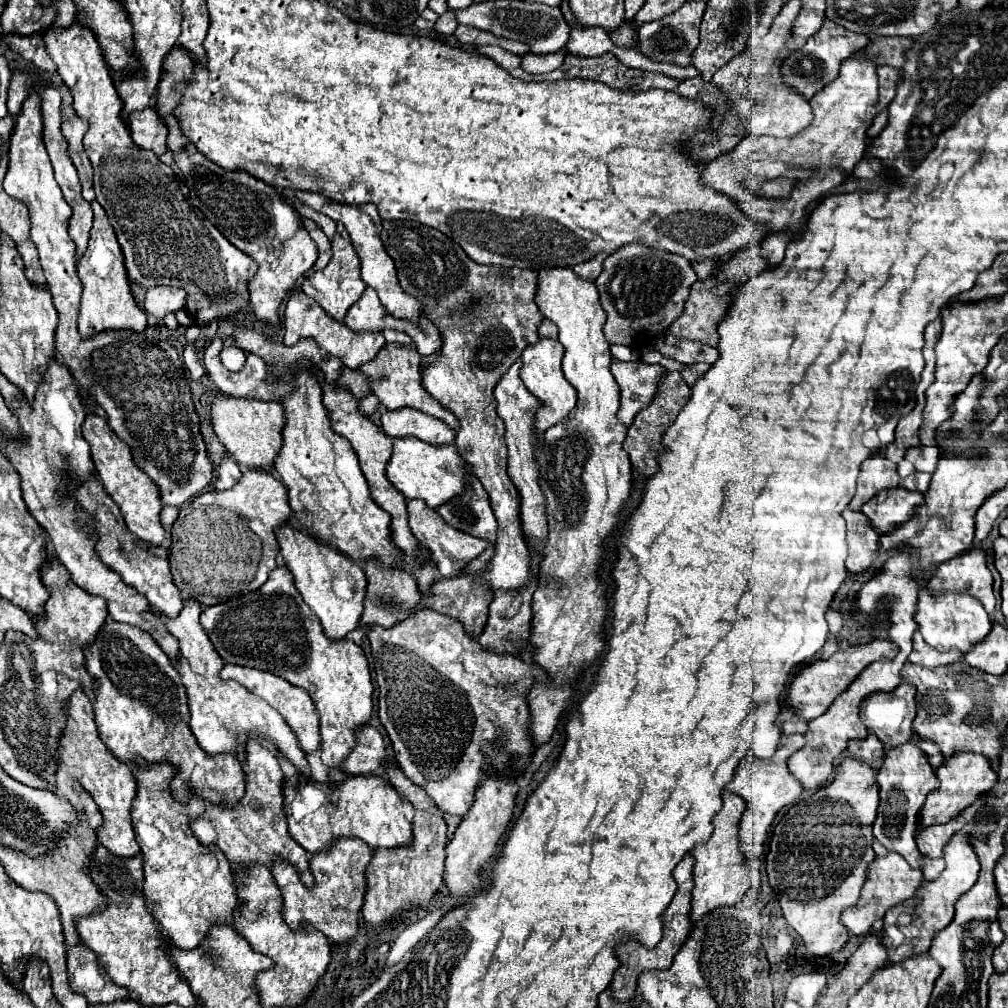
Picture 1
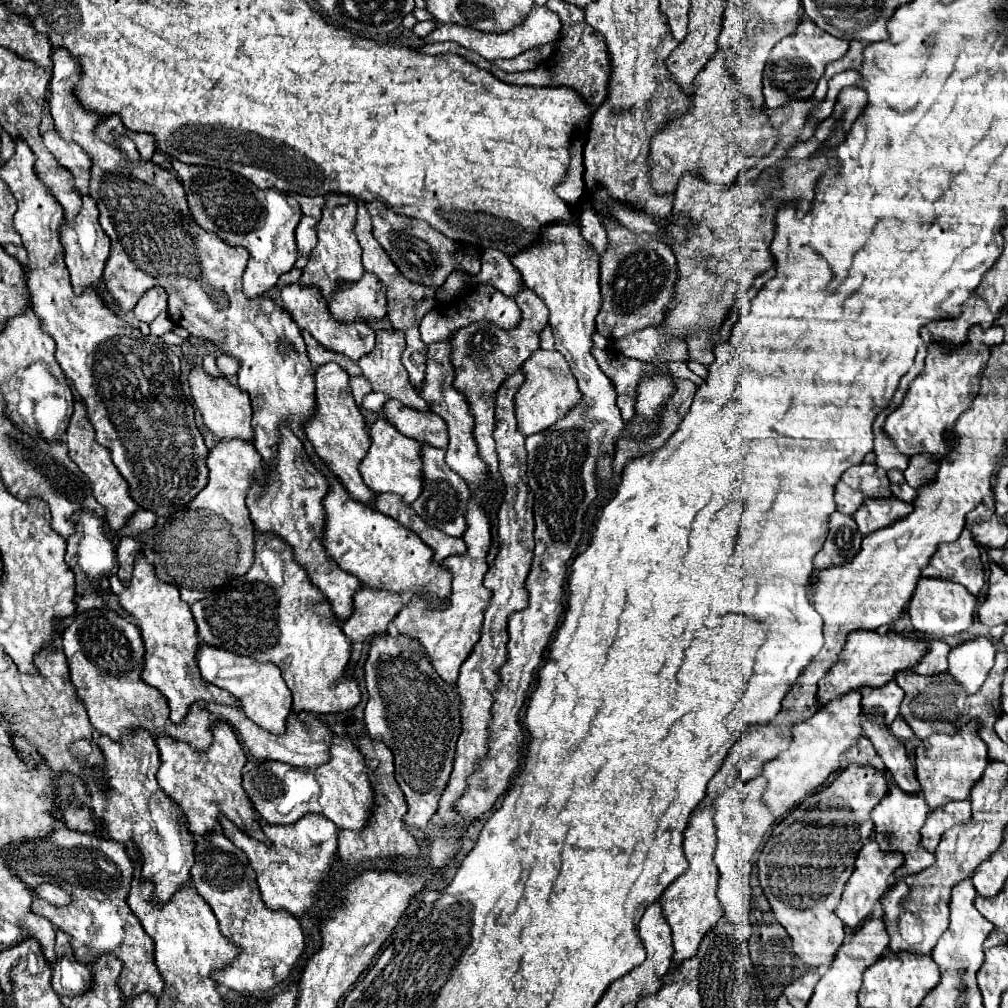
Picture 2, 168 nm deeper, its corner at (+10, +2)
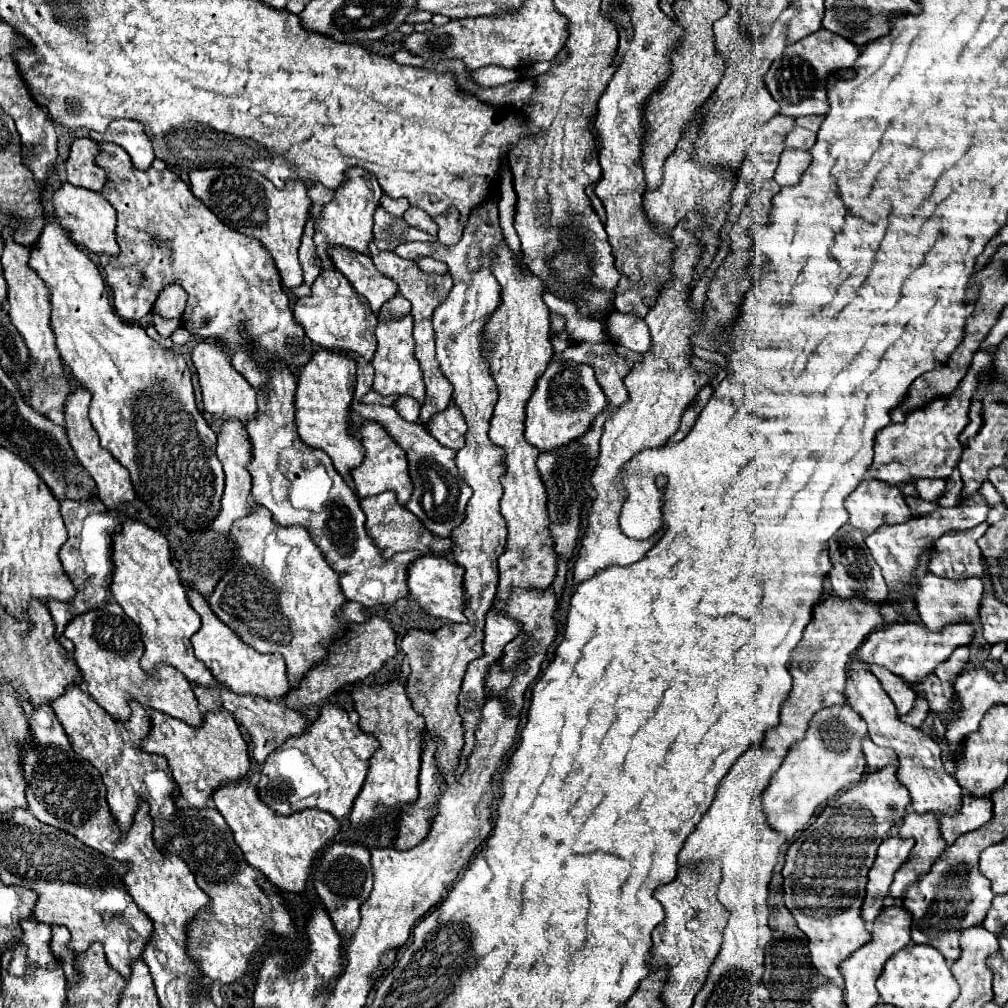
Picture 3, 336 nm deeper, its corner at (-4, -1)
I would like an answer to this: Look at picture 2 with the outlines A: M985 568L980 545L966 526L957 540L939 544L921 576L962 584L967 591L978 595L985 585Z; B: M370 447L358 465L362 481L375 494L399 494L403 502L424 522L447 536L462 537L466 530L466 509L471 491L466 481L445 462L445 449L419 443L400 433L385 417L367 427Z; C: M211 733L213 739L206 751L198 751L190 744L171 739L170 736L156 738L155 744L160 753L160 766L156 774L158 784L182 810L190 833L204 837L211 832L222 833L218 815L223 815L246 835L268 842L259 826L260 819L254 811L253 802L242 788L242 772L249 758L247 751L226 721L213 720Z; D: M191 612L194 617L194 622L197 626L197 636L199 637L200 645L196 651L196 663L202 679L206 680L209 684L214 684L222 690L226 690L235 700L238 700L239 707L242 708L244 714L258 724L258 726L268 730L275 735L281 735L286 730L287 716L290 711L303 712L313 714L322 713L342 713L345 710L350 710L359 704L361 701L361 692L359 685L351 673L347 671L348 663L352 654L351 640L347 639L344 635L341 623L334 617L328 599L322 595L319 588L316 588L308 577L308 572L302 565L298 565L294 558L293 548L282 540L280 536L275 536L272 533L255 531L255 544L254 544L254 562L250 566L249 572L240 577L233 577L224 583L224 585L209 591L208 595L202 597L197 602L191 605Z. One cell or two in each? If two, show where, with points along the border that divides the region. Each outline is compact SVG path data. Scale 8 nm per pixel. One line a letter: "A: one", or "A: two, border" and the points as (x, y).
A: one
B: two, border (420, 443), (422, 487), (417, 497), (409, 504)
C: one
D: two, border (201, 641), (235, 654), (248, 655), (260, 662), (272, 662), (289, 689), (293, 710)

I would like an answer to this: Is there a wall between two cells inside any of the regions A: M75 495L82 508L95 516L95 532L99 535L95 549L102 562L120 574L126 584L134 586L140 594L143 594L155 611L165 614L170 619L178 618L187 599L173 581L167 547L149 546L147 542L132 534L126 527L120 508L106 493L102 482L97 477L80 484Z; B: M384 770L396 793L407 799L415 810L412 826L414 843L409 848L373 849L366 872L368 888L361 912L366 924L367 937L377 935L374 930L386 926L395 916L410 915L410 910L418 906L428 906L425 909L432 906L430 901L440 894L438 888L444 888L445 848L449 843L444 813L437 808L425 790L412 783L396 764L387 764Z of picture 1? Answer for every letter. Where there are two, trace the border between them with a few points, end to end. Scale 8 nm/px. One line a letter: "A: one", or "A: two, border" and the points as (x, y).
A: one
B: one

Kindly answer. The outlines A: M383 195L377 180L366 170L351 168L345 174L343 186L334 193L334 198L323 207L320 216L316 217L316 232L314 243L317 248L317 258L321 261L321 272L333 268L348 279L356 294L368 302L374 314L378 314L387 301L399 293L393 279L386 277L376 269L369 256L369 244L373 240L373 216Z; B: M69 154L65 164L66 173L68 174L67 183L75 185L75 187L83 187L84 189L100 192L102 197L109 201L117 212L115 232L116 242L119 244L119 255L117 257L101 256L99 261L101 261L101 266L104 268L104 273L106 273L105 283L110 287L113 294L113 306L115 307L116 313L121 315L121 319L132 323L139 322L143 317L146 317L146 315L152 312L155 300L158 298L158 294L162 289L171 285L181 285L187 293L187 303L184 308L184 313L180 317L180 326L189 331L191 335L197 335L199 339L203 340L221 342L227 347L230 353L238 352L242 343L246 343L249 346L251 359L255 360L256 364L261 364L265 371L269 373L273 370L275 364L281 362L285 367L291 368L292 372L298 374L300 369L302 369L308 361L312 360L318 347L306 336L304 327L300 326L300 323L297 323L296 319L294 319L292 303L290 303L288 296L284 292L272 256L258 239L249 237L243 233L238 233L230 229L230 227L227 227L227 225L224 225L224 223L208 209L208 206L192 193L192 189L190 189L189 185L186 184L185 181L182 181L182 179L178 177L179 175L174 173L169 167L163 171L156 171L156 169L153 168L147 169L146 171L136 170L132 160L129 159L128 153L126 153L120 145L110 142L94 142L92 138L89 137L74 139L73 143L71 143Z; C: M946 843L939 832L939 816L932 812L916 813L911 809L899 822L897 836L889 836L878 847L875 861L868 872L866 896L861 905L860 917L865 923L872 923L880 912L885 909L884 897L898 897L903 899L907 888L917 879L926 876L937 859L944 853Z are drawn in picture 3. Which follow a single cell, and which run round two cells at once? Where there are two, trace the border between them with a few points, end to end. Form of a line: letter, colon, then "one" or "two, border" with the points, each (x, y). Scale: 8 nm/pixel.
A: two, border (368, 254), (358, 253), (355, 250), (345, 249), (336, 245), (329, 252), (333, 267)
B: two, border (97, 142), (98, 150), (94, 155), (94, 161), (106, 173), (106, 180), (100, 191)
C: two, border (897, 836), (905, 839), (909, 837), (913, 843), (907, 860), (894, 874), (889, 894)

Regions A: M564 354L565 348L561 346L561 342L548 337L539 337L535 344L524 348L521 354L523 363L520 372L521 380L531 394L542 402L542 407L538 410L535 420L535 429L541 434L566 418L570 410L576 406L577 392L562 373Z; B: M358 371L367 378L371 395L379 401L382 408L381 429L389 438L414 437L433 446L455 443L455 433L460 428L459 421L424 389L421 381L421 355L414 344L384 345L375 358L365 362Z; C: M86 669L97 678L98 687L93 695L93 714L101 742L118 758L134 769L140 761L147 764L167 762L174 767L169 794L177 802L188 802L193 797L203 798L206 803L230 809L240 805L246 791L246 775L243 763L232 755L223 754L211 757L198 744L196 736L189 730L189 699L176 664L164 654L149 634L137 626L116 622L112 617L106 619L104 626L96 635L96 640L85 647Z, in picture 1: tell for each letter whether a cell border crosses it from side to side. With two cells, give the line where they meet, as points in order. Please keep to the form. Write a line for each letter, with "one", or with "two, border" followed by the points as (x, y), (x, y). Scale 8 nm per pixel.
A: one
B: two, border (382, 410), (398, 409), (400, 407), (419, 409), (426, 414), (440, 419), (455, 432)
C: one

